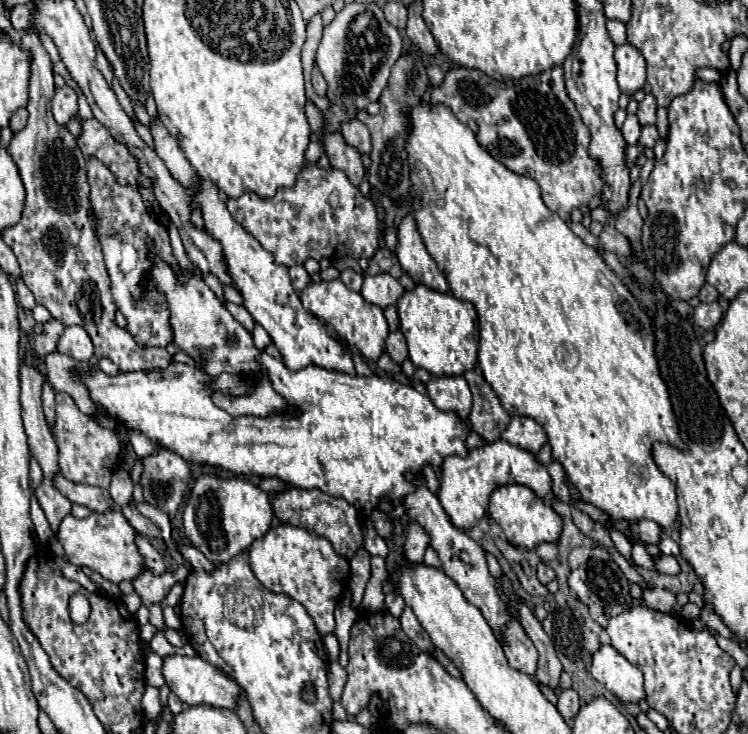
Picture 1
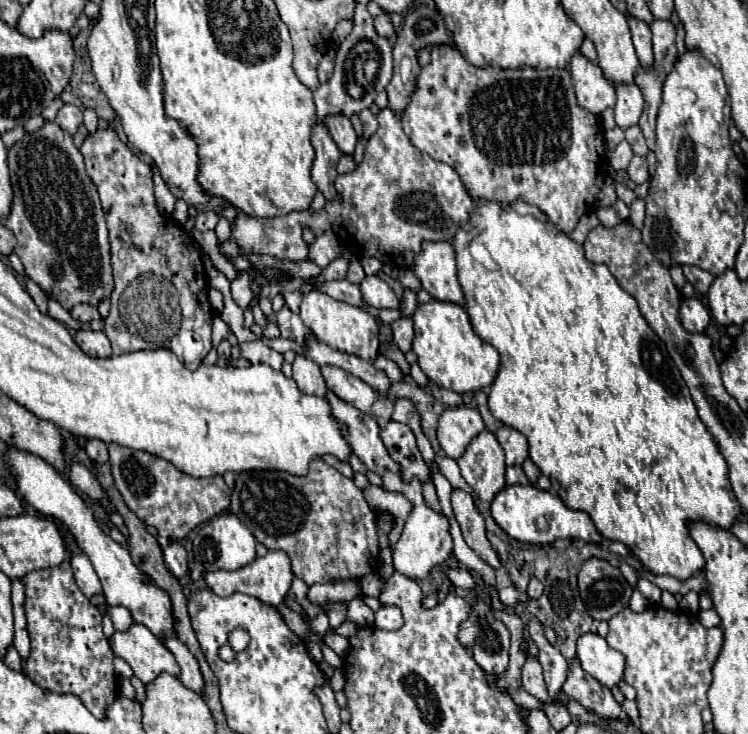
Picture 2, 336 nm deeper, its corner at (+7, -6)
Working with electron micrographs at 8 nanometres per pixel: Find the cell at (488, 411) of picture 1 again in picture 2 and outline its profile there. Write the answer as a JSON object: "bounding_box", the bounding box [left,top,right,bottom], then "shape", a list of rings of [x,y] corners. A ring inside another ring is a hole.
{"bounding_box":[457,429,505,501],"shape":[[[485,429],[481,431],[457,459],[461,477],[477,493],[481,501],[491,501],[505,483],[505,455],[497,437]]]}

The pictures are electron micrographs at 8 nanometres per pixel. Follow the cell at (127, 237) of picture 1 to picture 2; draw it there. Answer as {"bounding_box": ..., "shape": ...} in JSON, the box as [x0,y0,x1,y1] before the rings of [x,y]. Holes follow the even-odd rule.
{"bounding_box":[81,129,213,369],"shape":[[[111,129],[95,131],[83,141],[81,153],[85,157],[87,175],[91,177],[91,181],[99,191],[109,229],[115,287],[111,293],[111,311],[109,317],[105,319],[103,333],[111,341],[113,355],[133,353],[137,349],[169,349],[179,357],[179,361],[185,367],[197,369],[203,363],[205,355],[211,351],[211,321],[213,321],[211,305],[199,301],[199,299],[207,299],[201,297],[207,295],[207,277],[197,245],[175,219],[159,213],[153,197],[153,181],[151,181],[149,165],[143,159],[139,159],[135,153],[131,153],[129,147],[119,141],[115,131]]]}

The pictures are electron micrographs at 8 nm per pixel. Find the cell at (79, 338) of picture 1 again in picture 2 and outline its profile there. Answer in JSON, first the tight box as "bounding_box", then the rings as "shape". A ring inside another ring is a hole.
{"bounding_box":[75,331,111,357],"shape":[[[77,331],[77,333],[75,333],[75,341],[77,341],[77,345],[81,345],[81,349],[83,349],[85,353],[89,353],[91,357],[109,357],[109,355],[111,355],[109,339],[107,339],[103,333]]]}

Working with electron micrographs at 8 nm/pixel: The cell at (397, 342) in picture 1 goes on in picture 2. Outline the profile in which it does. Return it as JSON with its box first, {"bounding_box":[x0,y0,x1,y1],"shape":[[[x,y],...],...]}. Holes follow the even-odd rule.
{"bounding_box":[391,317,413,353],"shape":[[[401,317],[401,319],[397,319],[393,325],[391,325],[391,331],[393,331],[393,341],[395,341],[395,345],[403,351],[403,353],[407,353],[409,349],[411,349],[411,341],[413,341],[413,323],[411,323],[411,319],[407,317]]]}

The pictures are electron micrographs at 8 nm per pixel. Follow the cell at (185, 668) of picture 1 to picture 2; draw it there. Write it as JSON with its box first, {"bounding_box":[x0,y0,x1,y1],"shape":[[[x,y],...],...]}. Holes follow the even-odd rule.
{"bounding_box":[111,623,179,685],"shape":[[[133,623],[125,633],[117,631],[111,639],[111,649],[131,665],[135,677],[145,685],[153,683],[161,673],[179,677],[177,659],[145,625]]]}

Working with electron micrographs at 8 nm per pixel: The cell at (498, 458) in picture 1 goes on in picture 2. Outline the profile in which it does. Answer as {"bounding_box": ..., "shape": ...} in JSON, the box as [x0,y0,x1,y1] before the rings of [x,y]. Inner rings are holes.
{"bounding_box":[383,471,453,579],"shape":[[[387,471],[385,477],[383,477],[383,487],[387,491],[403,493],[413,505],[413,509],[411,509],[411,513],[405,521],[403,533],[401,533],[399,541],[395,543],[395,547],[393,547],[395,571],[409,577],[409,579],[425,579],[431,569],[439,567],[445,559],[449,559],[453,555],[453,537],[451,537],[449,517],[427,505],[425,497],[423,497],[423,491],[421,491],[421,483],[417,481],[417,477],[413,477],[411,483],[403,483],[399,475]]]}

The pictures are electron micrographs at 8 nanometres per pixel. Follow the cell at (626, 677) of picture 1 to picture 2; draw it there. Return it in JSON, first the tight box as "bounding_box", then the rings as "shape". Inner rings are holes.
{"bounding_box":[577,633,625,687],"shape":[[[585,633],[577,641],[577,659],[585,673],[595,677],[605,687],[615,687],[623,681],[625,657],[611,649],[597,633]]]}

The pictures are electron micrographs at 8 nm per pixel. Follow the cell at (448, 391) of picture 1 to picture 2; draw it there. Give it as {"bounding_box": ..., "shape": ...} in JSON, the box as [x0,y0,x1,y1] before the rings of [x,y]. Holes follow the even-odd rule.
{"bounding_box":[437,405,485,457],"shape":[[[467,405],[447,407],[439,417],[437,439],[447,457],[461,457],[469,441],[485,429],[485,423],[477,409]]]}

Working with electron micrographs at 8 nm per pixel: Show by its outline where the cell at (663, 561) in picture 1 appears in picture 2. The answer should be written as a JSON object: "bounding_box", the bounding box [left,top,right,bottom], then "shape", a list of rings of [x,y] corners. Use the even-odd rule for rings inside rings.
{"bounding_box":[491,485,603,545],"shape":[[[507,485],[491,501],[491,517],[513,539],[531,545],[549,545],[555,539],[583,539],[585,543],[601,543],[603,537],[595,529],[591,517],[583,511],[569,509],[559,497],[535,485]]]}

